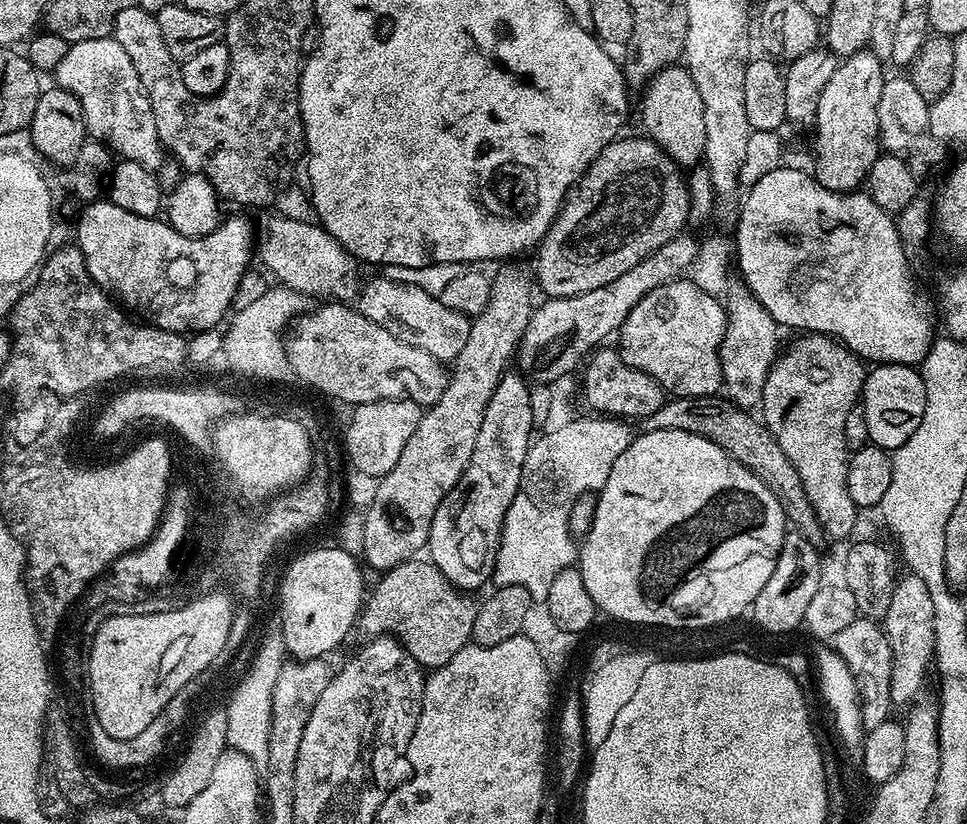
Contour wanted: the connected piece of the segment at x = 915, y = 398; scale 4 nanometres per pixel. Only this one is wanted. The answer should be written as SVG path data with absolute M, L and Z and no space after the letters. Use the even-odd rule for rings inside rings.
M877 364L865 375L862 407L871 443L885 450L901 448L918 430L926 410L926 386L919 371L910 364Z

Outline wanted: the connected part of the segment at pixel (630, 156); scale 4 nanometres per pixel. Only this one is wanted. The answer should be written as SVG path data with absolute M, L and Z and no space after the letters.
M621 135L614 139L604 147L598 154L598 158L594 158L592 165L584 172L584 177L578 181L575 188L572 189L569 197L564 202L563 208L560 209L554 221L548 228L547 234L538 245L536 256L536 276L534 272L534 280L545 293L548 298L557 296L577 296L578 294L586 294L590 290L598 290L598 286L606 286L606 282L614 282L621 274L626 274L626 270L638 266L638 262L642 262L646 257L651 256L652 252L658 250L664 243L668 243L675 239L676 236L685 231L688 223L688 181L685 173L682 171L681 165L675 164L670 158L670 154L666 154L666 150L659 148L654 141L648 139L647 135L640 136Z

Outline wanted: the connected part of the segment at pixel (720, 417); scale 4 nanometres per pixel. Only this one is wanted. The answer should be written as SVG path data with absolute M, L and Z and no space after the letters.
M672 396L665 399L662 406L654 414L642 420L643 431L654 430L686 430L686 434L698 434L726 450L746 470L750 470L778 498L784 511L785 521L795 531L800 532L814 545L825 539L818 518L814 514L814 506L810 506L810 498L806 498L806 490L802 490L802 478L794 466L790 466L790 458L782 454L782 446L770 434L768 427L759 419L752 417L751 411L737 408L731 400L714 396Z

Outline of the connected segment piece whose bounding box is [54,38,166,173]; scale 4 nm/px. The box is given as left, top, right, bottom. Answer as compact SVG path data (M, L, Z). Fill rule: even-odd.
M115 38L107 40L83 40L69 47L66 58L56 67L55 83L66 91L72 92L84 111L84 130L91 139L99 140L107 145L117 157L138 162L138 166L146 166L146 170L154 173L161 171L166 149L158 138L158 126L154 126L154 110L150 110L148 95L144 93L142 82L134 70L134 62L130 62L130 54L122 50Z

